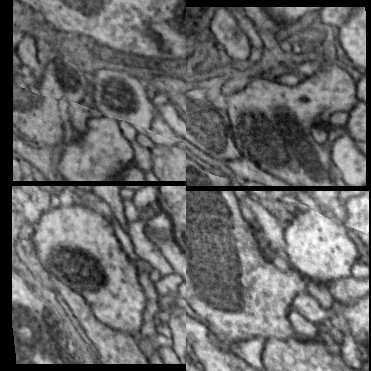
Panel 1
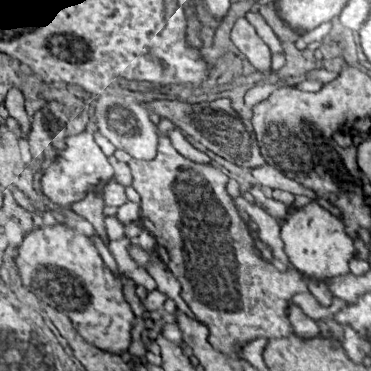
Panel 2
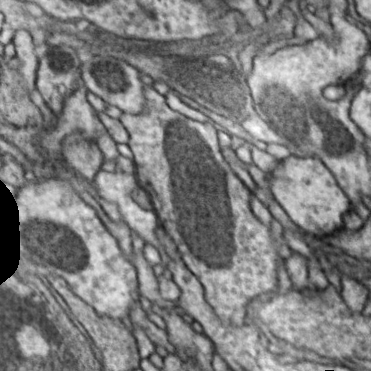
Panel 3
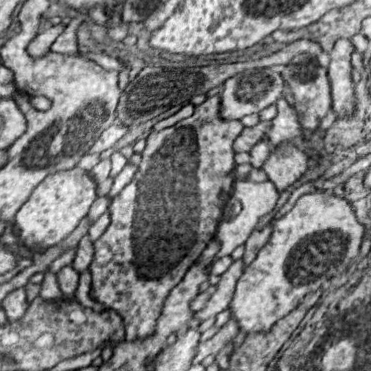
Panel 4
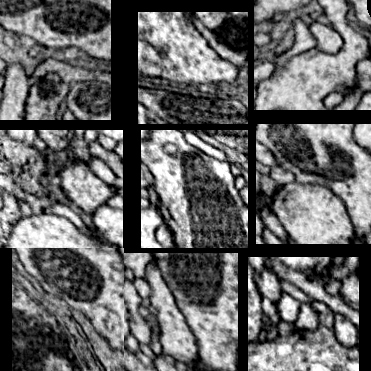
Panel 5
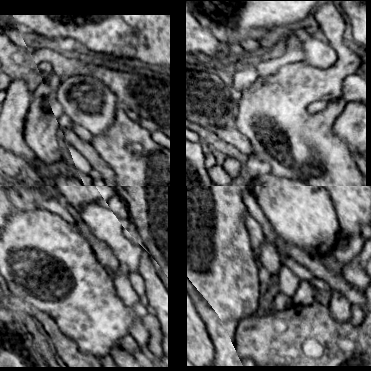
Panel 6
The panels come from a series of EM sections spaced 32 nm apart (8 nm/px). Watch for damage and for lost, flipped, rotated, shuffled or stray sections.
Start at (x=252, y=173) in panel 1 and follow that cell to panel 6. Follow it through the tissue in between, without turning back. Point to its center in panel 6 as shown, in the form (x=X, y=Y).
(x=229, y=134)

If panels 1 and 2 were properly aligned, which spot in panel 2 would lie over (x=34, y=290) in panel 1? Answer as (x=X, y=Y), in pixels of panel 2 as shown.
(x=21, y=312)

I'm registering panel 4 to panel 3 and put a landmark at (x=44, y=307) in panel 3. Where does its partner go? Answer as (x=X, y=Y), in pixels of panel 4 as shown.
(x=326, y=321)

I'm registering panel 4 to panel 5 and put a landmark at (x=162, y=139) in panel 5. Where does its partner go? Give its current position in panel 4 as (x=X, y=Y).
(x=213, y=114)

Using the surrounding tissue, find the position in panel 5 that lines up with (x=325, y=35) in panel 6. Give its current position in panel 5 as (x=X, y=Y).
(x=329, y=18)

